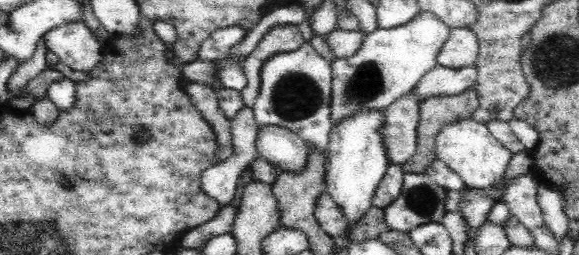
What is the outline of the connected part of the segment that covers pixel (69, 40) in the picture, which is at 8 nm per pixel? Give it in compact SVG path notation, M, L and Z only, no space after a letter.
M74 20L53 27L50 31L44 33L42 39L44 39L47 52L54 53L68 70L74 71L79 76L88 74L100 62L103 47L100 46L100 42L92 34L92 30L82 20Z

